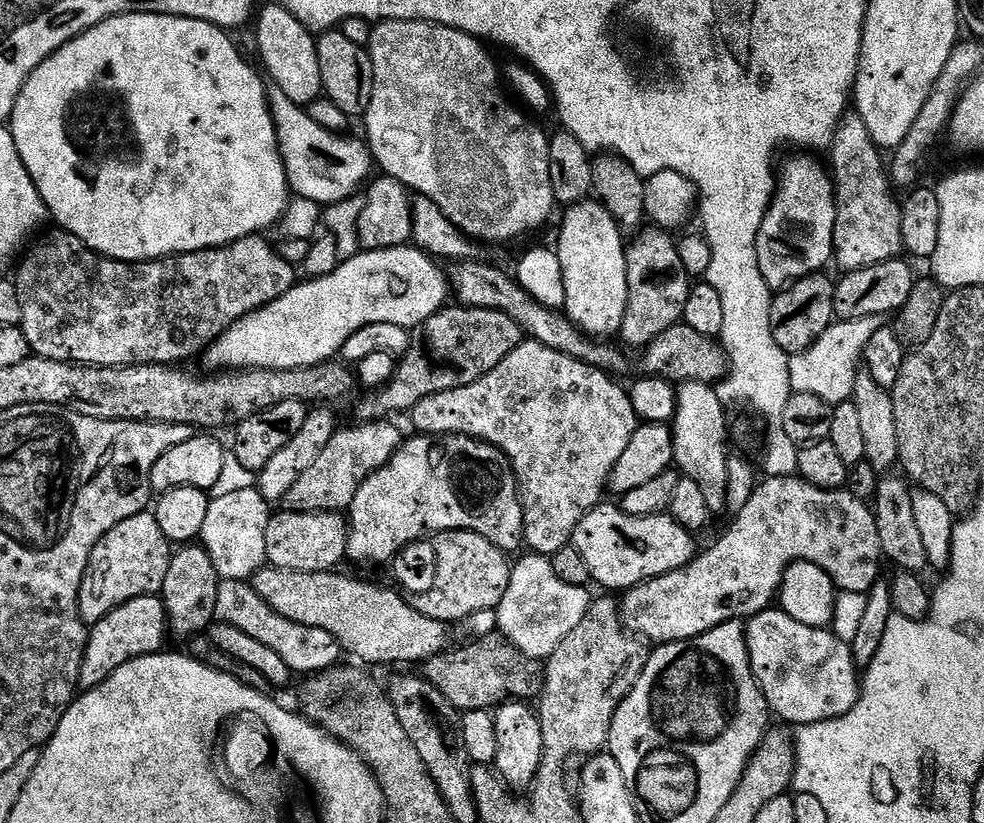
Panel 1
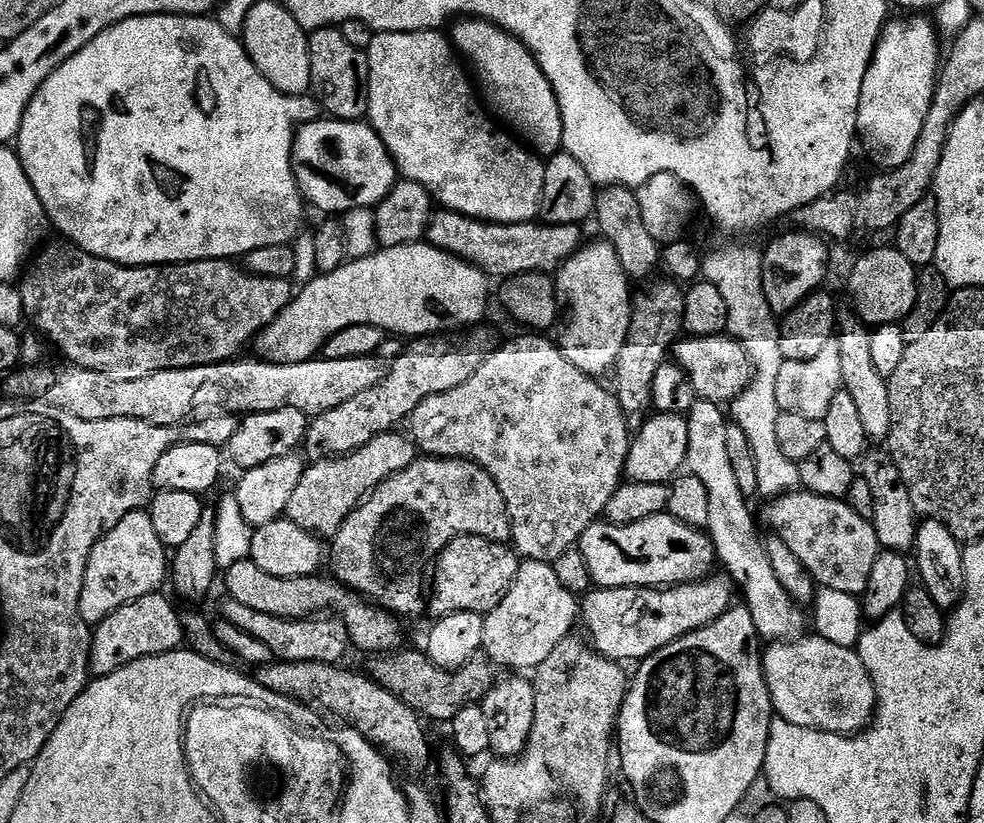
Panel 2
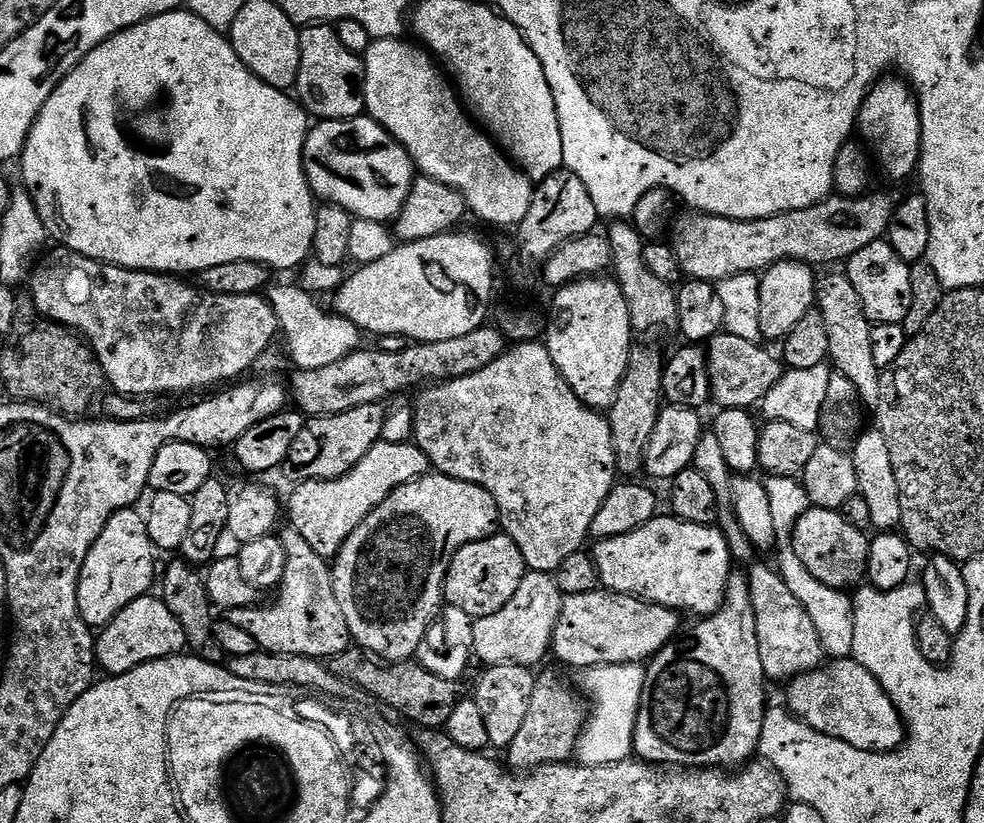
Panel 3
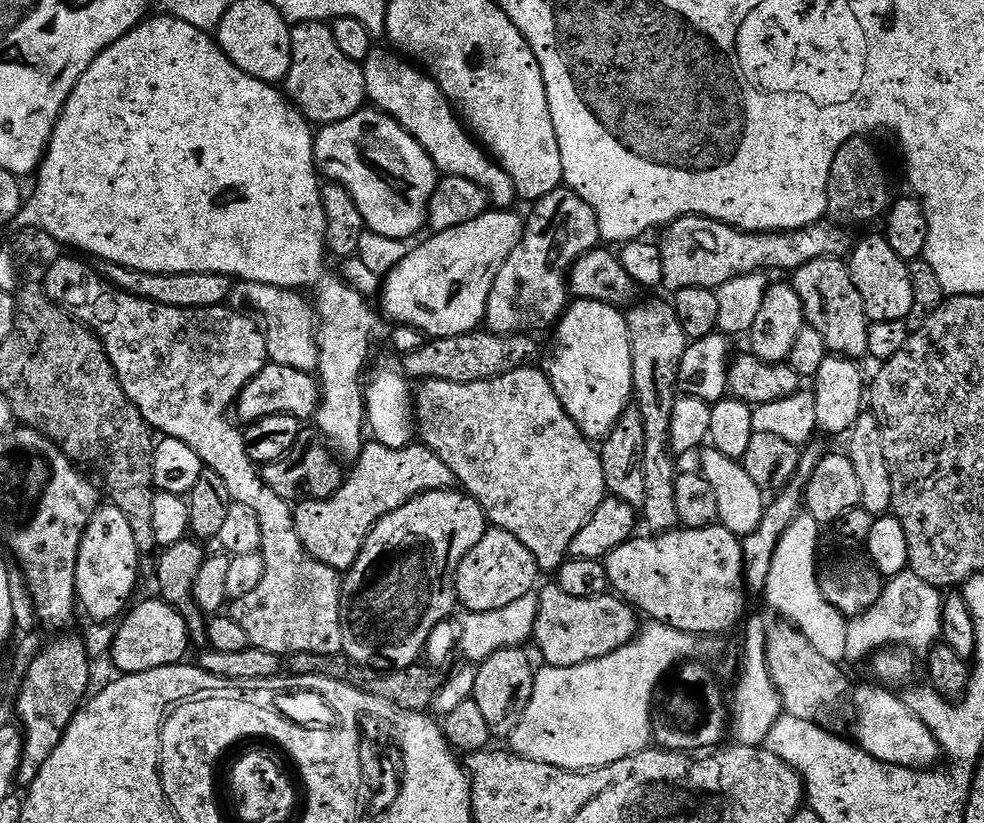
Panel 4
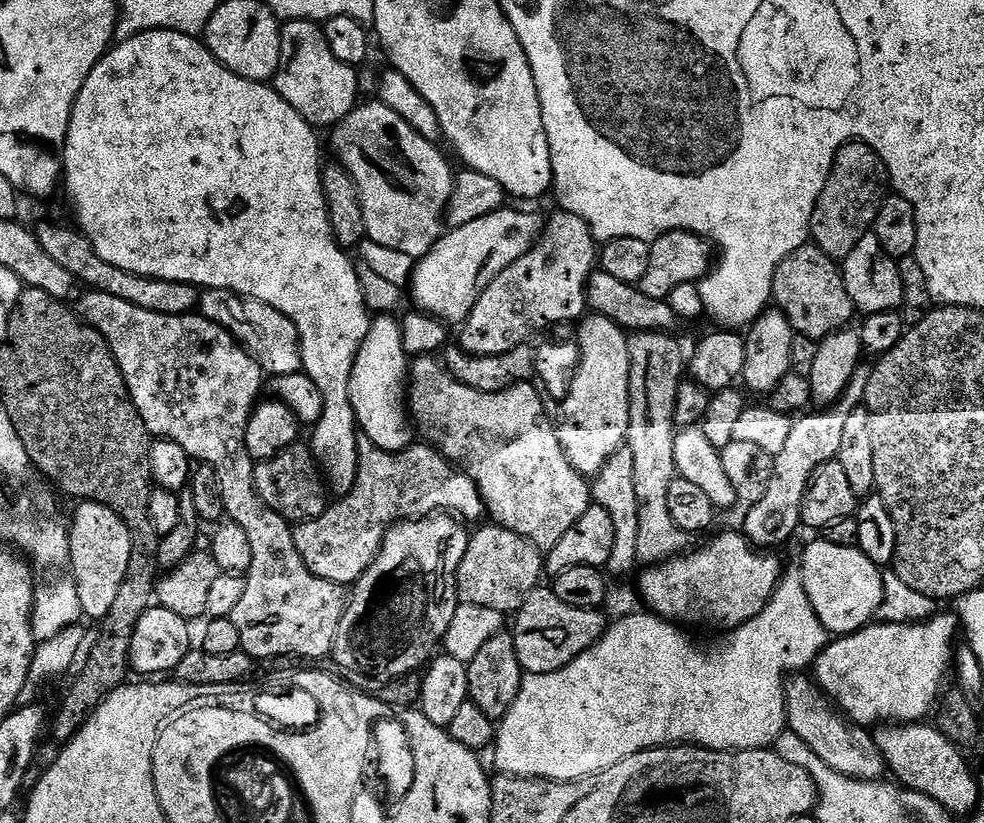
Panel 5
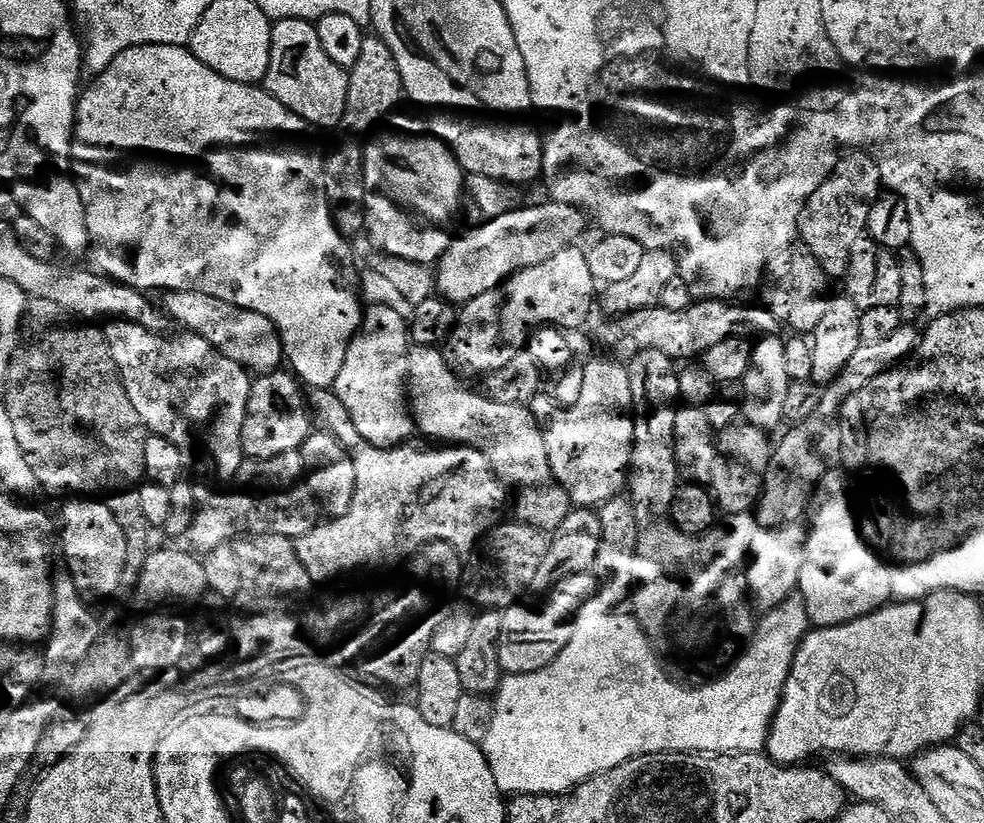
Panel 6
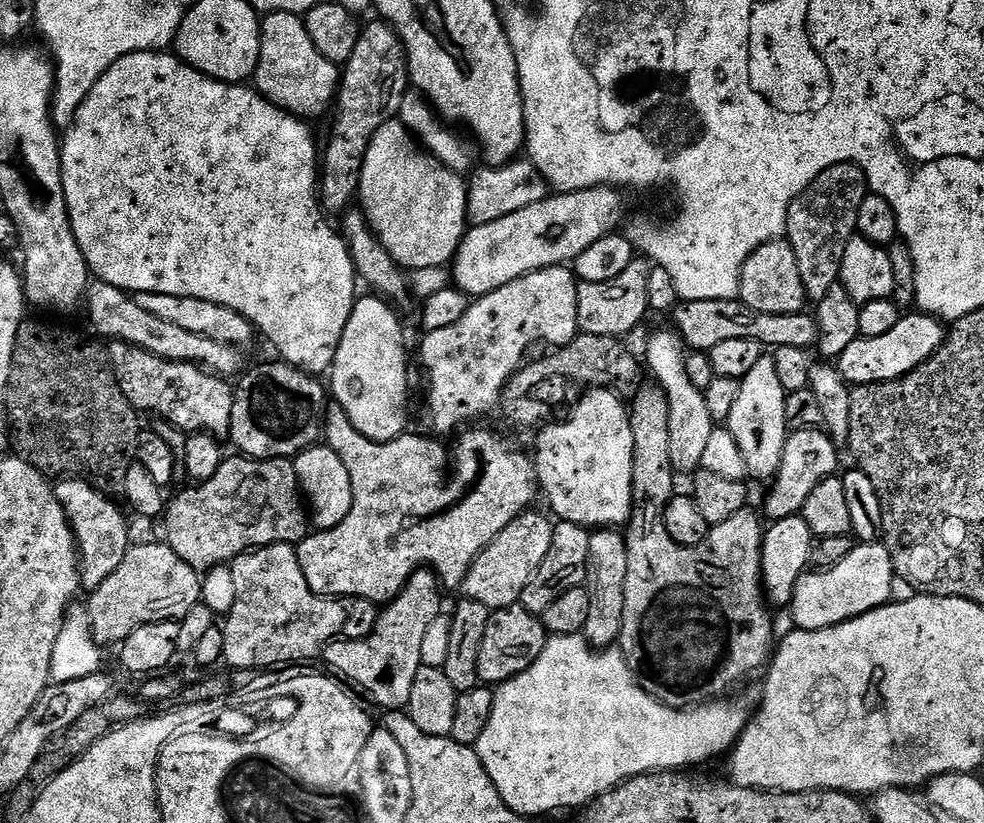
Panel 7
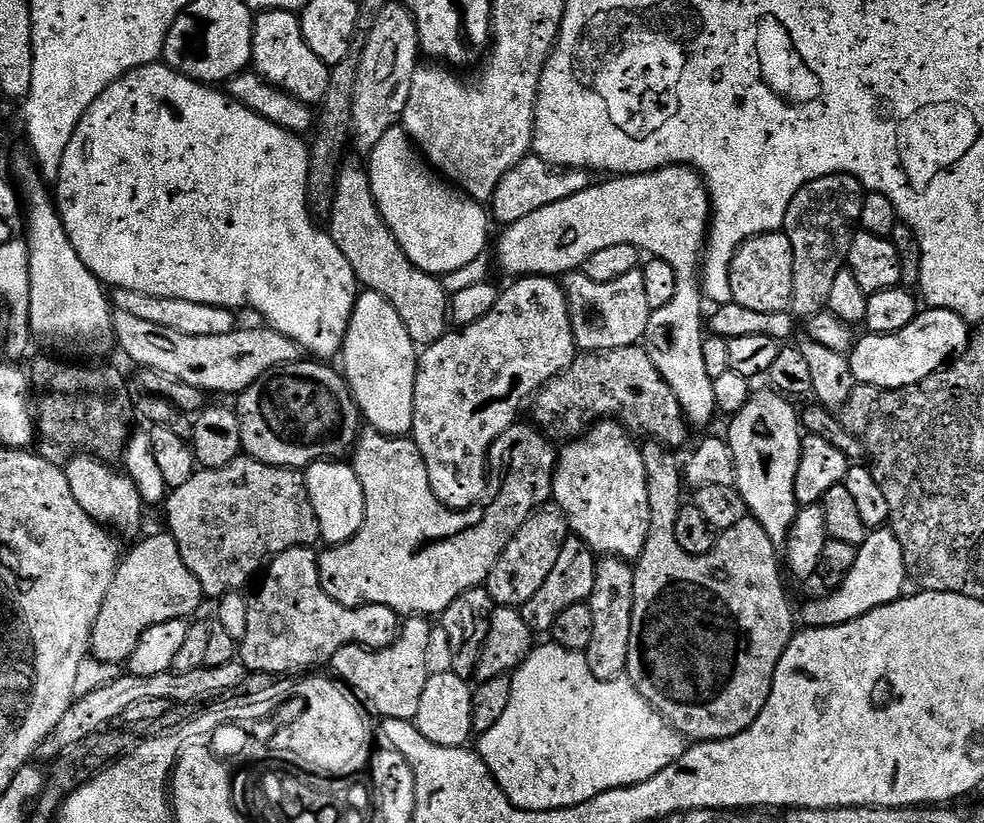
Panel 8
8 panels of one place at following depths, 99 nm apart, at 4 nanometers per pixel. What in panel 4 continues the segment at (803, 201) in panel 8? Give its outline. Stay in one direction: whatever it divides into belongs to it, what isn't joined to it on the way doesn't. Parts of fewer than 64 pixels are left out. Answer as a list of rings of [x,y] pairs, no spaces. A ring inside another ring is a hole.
[[[855,136],[840,147],[838,154],[834,154],[828,179],[826,216],[837,226],[868,224],[876,219],[879,221],[890,207],[888,176],[884,173],[884,164],[870,141],[871,139],[863,136]]]

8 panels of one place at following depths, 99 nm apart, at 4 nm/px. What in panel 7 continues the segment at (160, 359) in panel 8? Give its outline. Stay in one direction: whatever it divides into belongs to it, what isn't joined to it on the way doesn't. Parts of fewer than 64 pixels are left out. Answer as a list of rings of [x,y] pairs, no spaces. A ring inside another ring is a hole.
[[[103,282],[93,283],[86,293],[87,304],[88,316],[97,337],[109,336],[109,341],[131,344],[133,348],[141,348],[163,360],[203,366],[221,378],[235,377],[241,371],[241,353],[237,349],[213,340],[203,340],[198,334],[190,334],[190,330],[182,330],[178,326],[170,326],[170,322],[162,322],[162,318],[154,318],[154,314],[142,310],[135,298],[120,288]]]

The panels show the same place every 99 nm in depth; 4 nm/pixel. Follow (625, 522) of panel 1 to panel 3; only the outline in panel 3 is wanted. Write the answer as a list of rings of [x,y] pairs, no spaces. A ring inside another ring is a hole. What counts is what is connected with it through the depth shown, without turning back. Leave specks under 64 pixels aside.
[[[658,514],[646,526],[638,526],[630,534],[618,534],[618,538],[606,538],[595,545],[594,555],[601,585],[607,591],[637,596],[651,604],[664,606],[681,613],[693,612],[696,618],[713,616],[724,604],[728,576],[734,571],[732,552],[723,531],[707,524],[691,524],[678,520],[671,514]]]

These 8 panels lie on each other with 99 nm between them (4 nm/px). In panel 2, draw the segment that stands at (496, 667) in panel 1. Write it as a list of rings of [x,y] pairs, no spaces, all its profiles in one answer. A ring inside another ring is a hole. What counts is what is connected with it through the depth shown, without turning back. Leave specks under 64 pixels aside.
[[[405,650],[371,657],[366,667],[367,675],[429,721],[440,720],[446,724],[466,706],[480,704],[498,678],[497,673],[494,674],[495,665],[484,652],[471,657],[459,669],[450,671],[433,663],[425,651]]]

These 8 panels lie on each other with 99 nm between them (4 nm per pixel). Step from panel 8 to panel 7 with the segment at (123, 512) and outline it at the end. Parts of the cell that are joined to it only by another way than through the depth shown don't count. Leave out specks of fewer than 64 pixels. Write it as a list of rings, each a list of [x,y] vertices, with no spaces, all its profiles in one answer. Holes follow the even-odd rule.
[[[61,479],[55,485],[56,497],[66,514],[72,532],[76,535],[78,556],[82,561],[82,584],[85,589],[94,590],[122,566],[130,547],[128,540],[128,520],[120,513],[111,495],[99,492],[86,480]]]

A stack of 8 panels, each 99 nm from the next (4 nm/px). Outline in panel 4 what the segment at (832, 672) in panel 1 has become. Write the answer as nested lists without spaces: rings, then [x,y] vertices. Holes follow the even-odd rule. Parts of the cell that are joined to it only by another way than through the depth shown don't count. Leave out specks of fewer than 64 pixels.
[[[884,686],[875,687],[860,688],[857,692],[855,689],[854,692],[854,700],[856,696],[856,739],[854,740],[860,751],[894,766],[906,766],[907,768],[919,768],[921,770],[931,769],[935,765],[932,763],[936,759],[939,761],[942,756],[942,749],[936,744],[932,731],[908,709],[907,703],[901,697],[899,700],[892,693],[895,691],[889,690]]]

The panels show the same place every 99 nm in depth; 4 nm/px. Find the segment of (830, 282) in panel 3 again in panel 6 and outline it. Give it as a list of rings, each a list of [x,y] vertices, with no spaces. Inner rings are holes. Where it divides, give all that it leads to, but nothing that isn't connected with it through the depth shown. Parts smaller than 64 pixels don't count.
[[[803,246],[784,248],[768,260],[762,277],[762,293],[764,292],[763,307],[770,314],[774,314],[777,325],[793,328],[796,334],[811,334],[816,331],[818,322],[826,315],[830,293],[830,281],[824,271],[810,254],[810,250]]]

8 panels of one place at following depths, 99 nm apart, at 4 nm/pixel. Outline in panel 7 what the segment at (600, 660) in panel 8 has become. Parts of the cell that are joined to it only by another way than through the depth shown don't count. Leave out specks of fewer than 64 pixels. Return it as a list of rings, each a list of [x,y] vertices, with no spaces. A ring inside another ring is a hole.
[[[596,530],[590,538],[588,575],[592,594],[592,613],[582,633],[596,650],[608,650],[619,641],[622,614],[626,610],[626,574],[628,573],[628,542],[616,530]]]

